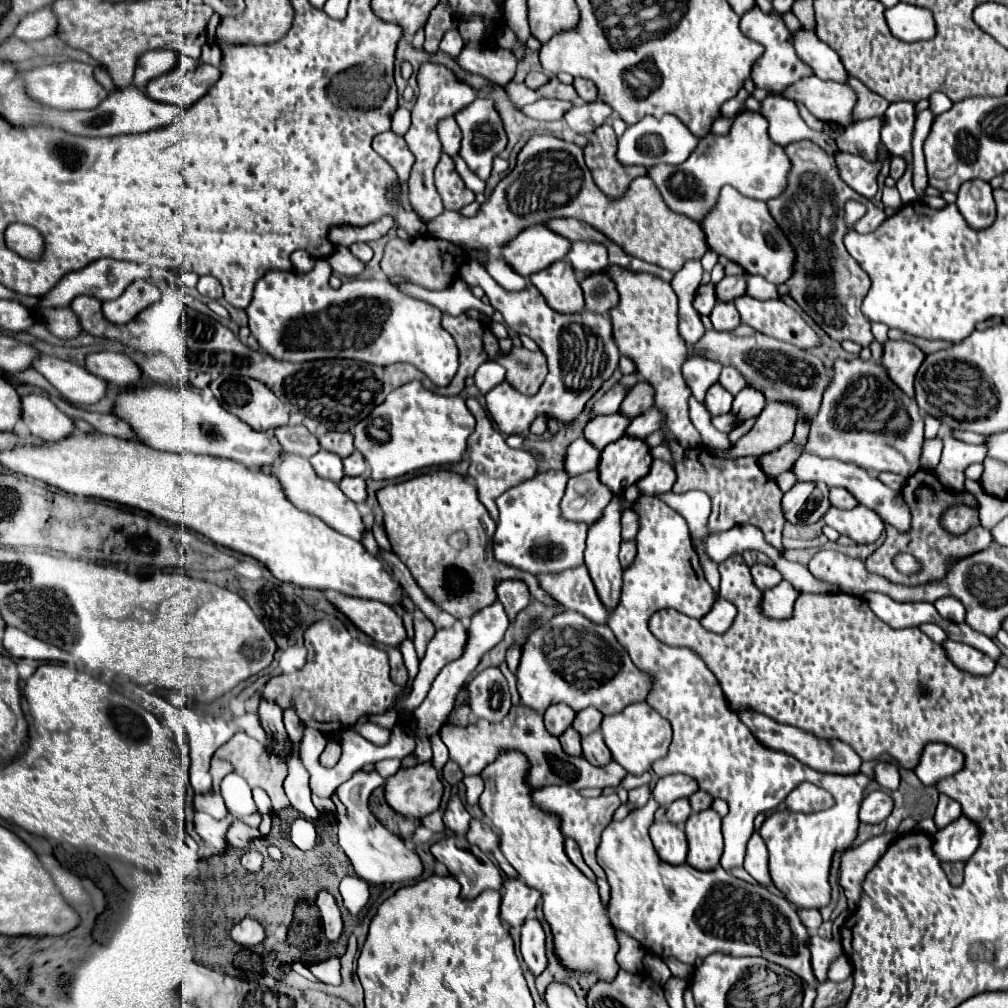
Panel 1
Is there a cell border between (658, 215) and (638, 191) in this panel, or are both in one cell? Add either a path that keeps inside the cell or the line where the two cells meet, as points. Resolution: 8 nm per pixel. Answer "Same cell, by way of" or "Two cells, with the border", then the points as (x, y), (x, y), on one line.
Same cell, by way of (652, 202)

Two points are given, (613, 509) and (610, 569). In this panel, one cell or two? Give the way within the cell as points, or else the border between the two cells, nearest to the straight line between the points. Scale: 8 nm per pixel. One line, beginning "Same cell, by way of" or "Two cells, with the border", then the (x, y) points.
Same cell, by way of (610, 538)

